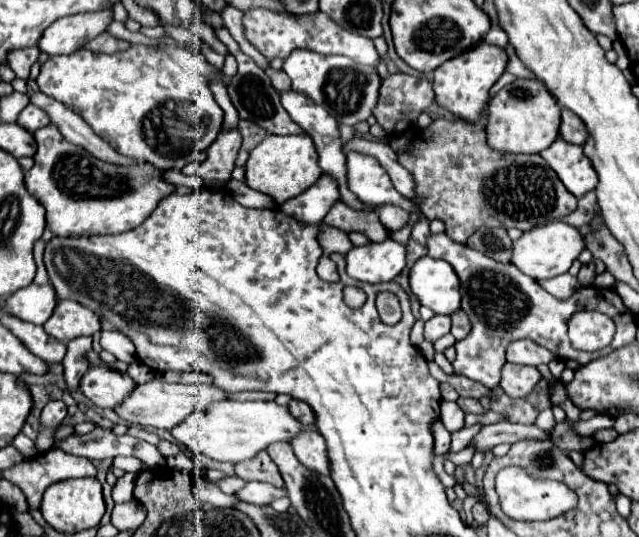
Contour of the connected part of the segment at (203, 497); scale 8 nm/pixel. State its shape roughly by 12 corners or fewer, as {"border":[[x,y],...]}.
{"border":[[207,480],[194,481],[194,496],[217,508],[230,508],[240,500],[226,495]]}

